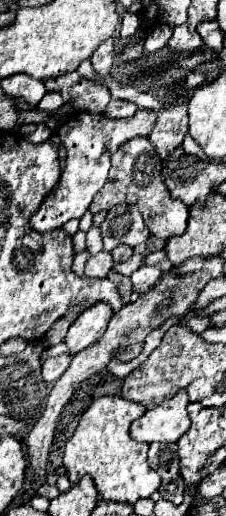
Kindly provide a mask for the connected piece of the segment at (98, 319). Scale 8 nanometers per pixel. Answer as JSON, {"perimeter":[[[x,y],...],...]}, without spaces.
{"perimeter":[[[102,301],[94,303],[86,311],[82,311],[68,329],[66,345],[68,345],[70,353],[78,353],[78,351],[90,347],[92,343],[96,343],[104,335],[112,315],[114,315],[112,307]]]}

